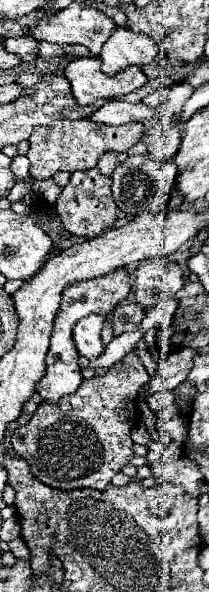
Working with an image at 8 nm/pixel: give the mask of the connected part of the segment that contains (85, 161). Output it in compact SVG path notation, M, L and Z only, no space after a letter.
M80 118L80 120L56 120L50 126L38 128L30 136L30 150L28 150L28 160L30 160L30 174L36 180L52 178L54 172L76 172L76 170L90 170L96 166L98 158L106 152L126 152L132 148L136 142L142 138L142 124L132 122L124 126L100 126L92 122L90 118Z

